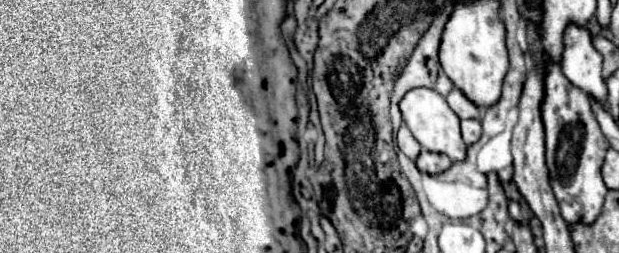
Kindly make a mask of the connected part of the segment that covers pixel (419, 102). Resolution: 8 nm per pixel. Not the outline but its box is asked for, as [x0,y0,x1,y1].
[401,88,465,160]

